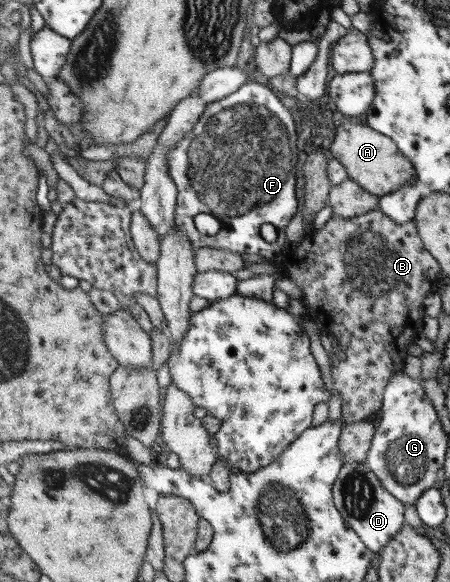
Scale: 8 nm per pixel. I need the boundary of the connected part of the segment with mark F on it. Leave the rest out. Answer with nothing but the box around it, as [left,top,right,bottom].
[168,81,300,259]

